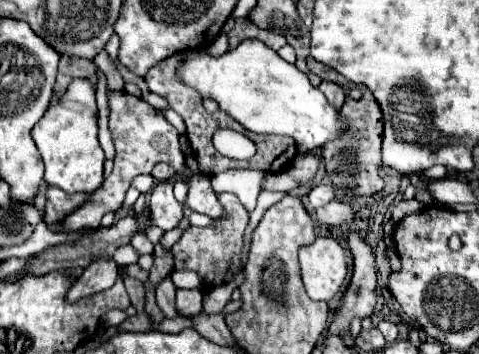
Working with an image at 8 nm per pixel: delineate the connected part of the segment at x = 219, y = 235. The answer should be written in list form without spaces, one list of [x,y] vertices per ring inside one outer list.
[[[217,193],[217,199],[225,211],[223,217],[213,219],[209,227],[189,227],[181,239],[173,245],[171,253],[175,259],[175,269],[189,269],[197,271],[201,281],[205,283],[205,289],[211,289],[215,285],[227,283],[227,279],[235,279],[241,271],[241,253],[243,253],[243,235],[249,225],[249,211],[241,205],[239,197],[233,193]]]

